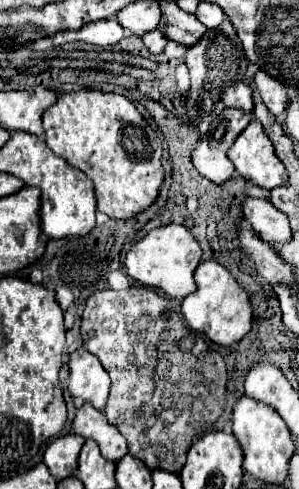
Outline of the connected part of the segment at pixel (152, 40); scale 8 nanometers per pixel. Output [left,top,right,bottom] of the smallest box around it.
[143,30,167,54]

